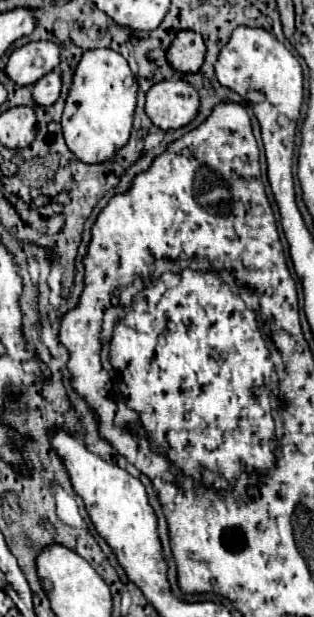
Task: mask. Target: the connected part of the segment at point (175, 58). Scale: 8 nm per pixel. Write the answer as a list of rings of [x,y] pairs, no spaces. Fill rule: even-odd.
[[[193,30],[177,32],[175,40],[171,42],[171,46],[167,50],[169,66],[177,72],[189,74],[189,72],[197,72],[201,68],[203,60],[205,60],[203,38]]]

